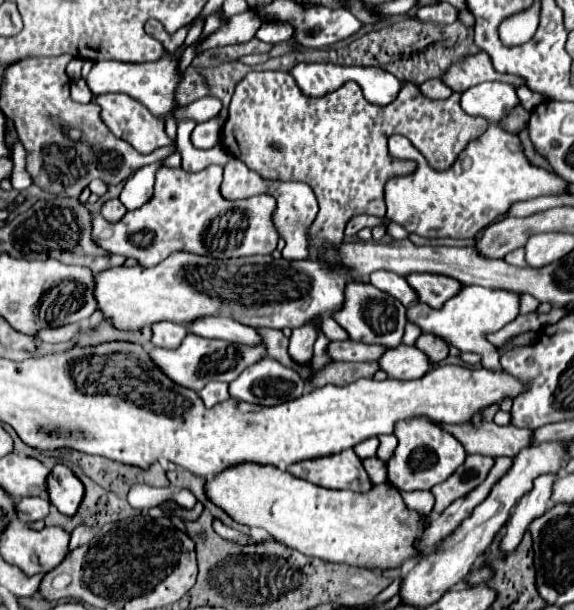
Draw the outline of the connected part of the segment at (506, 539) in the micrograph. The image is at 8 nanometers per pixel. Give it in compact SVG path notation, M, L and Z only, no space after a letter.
M545 474L539 476L535 480L535 486L531 492L527 492L517 506L513 508L513 514L505 526L505 534L499 542L499 550L503 554L511 554L517 550L523 534L529 530L531 522L535 518L539 518L541 514L545 514L545 510L549 508L551 502L551 488L553 488L555 476L553 474Z

